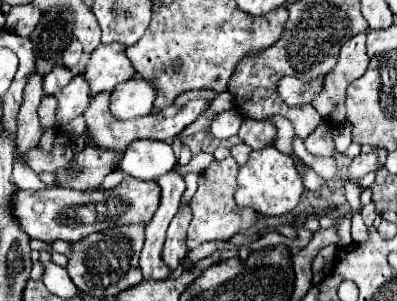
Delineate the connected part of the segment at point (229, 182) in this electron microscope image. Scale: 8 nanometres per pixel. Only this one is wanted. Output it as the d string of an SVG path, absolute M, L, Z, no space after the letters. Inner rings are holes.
M232 156L224 161L212 161L212 165L200 175L198 179L198 191L192 199L192 225L188 227L188 249L196 249L204 241L224 241L238 233L244 233L256 221L260 215L252 209L238 209L234 201L236 193L236 175L238 175L238 163Z

